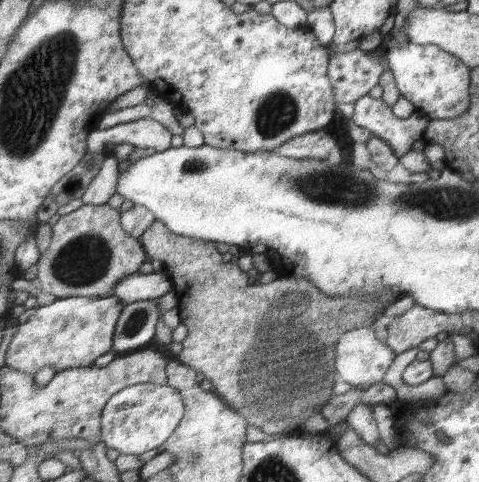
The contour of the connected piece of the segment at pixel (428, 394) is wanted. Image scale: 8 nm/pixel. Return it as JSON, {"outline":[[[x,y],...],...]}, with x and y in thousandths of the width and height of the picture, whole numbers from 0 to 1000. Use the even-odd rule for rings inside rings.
{"outline":[[[871,734],[829,739],[820,759],[812,763],[812,772],[804,776],[800,793],[825,805],[829,834],[837,834],[837,842],[854,842],[854,838],[866,838],[866,834],[879,834],[879,830],[912,830],[912,826],[929,822],[933,805],[925,801],[925,788],[916,780],[904,780],[891,793],[879,793],[871,801],[850,801],[841,793],[841,772],[862,747],[871,747]]]}

